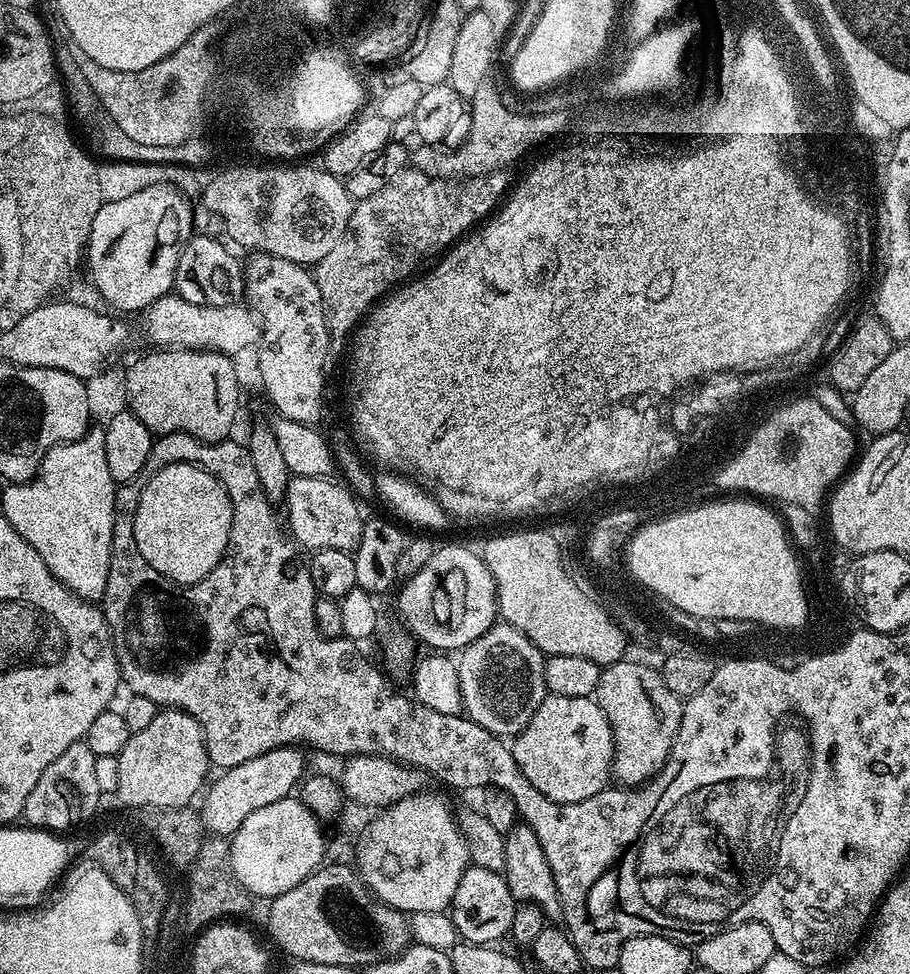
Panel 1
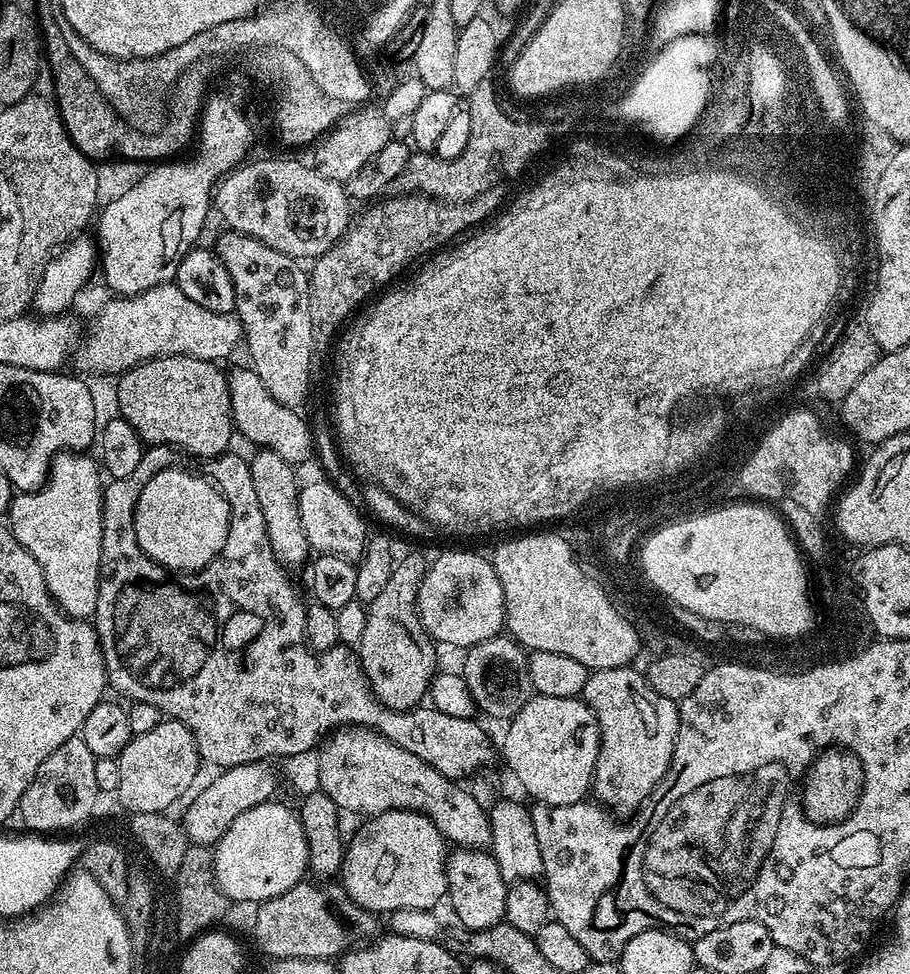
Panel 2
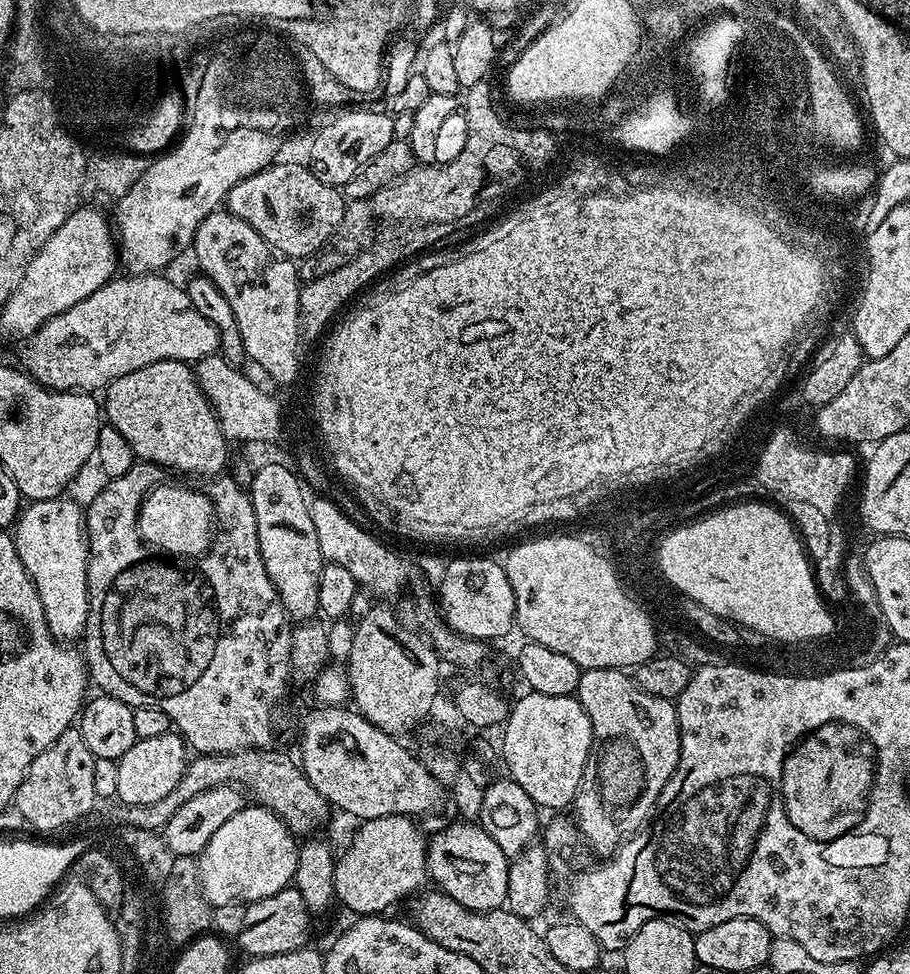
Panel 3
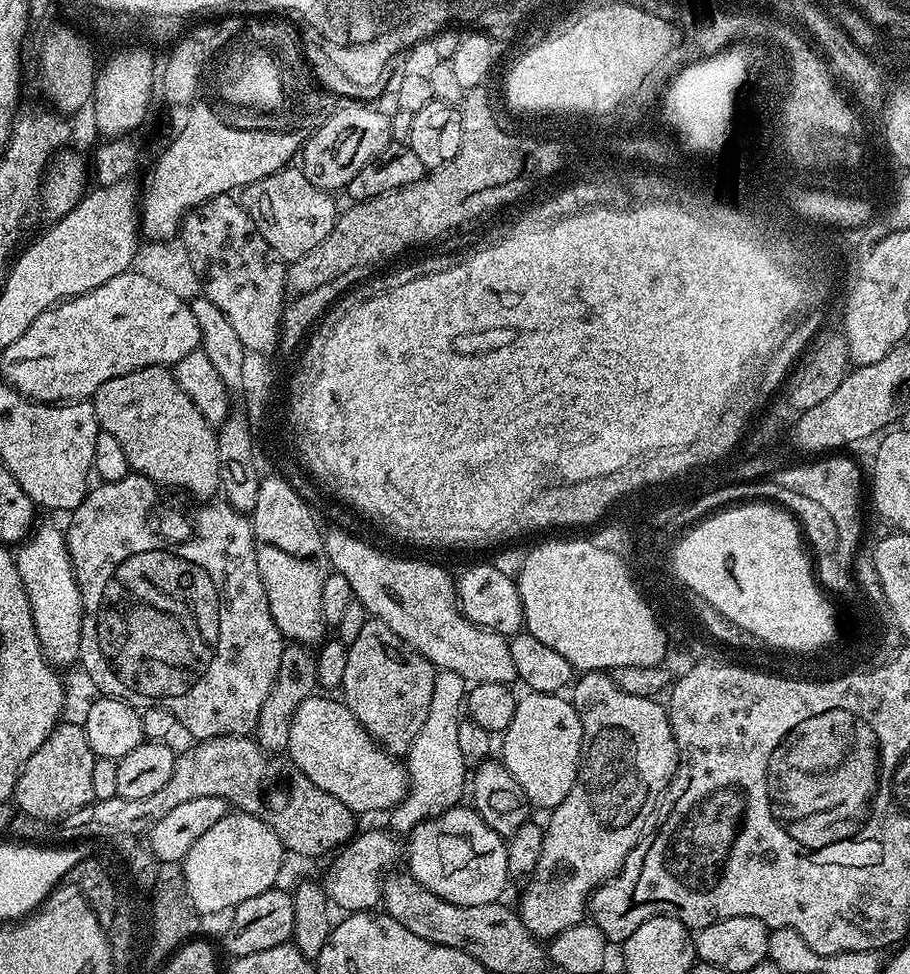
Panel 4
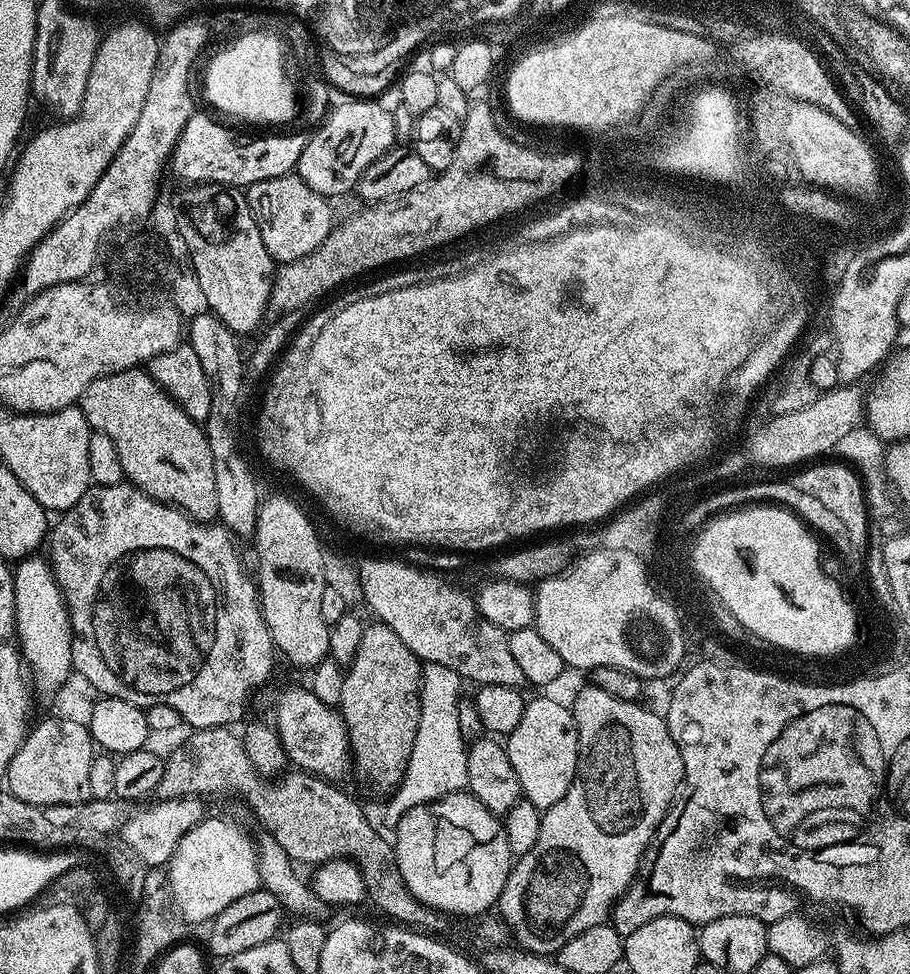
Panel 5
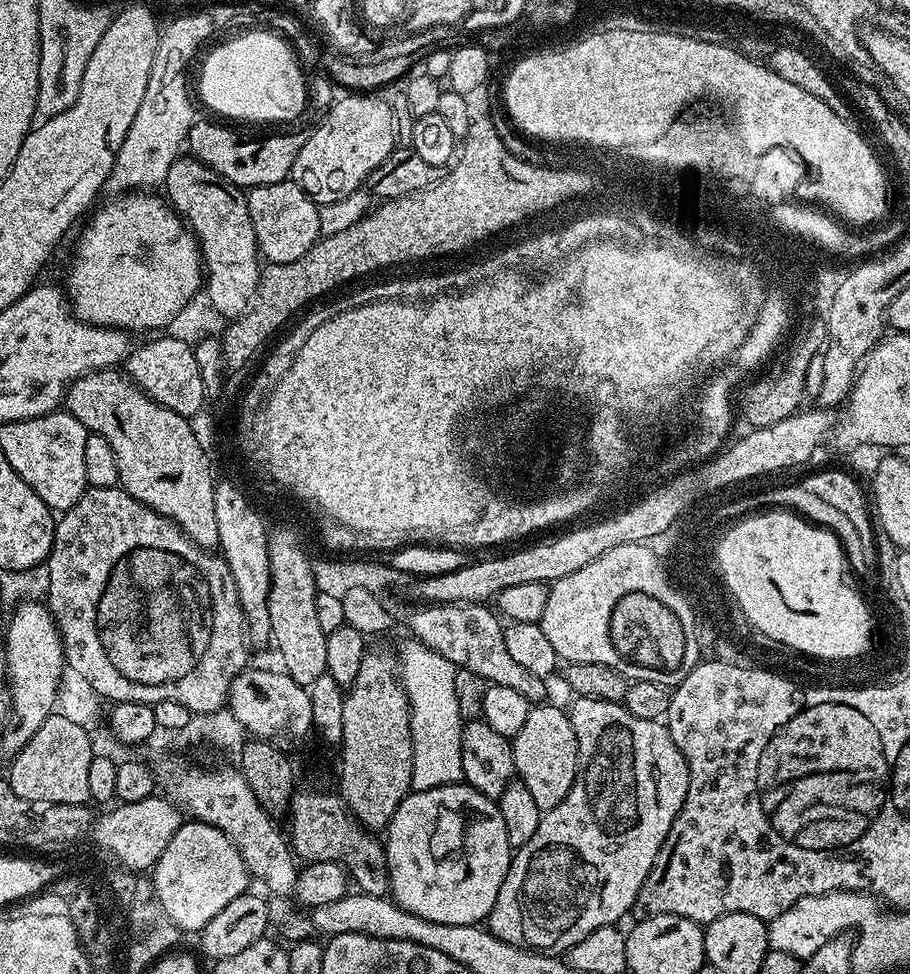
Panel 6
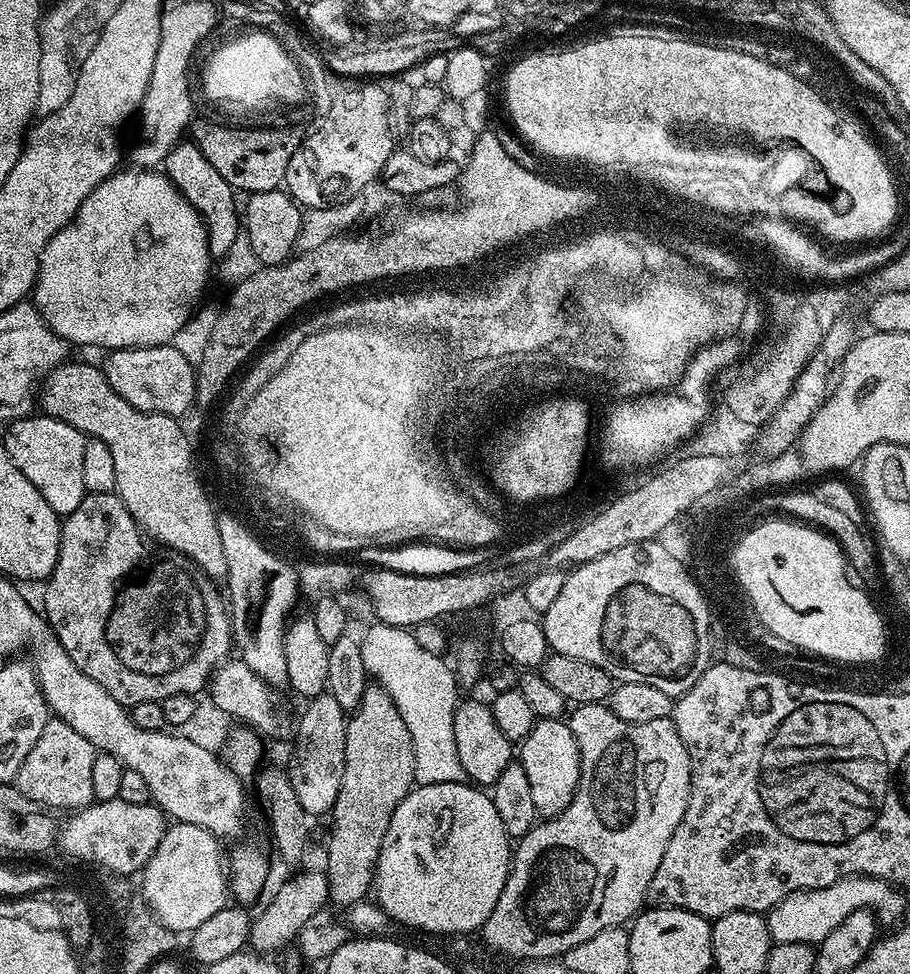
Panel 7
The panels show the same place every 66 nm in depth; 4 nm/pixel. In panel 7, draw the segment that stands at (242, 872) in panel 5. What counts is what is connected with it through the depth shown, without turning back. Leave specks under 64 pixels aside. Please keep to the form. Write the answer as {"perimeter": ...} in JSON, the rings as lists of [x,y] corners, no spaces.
{"perimeter":[[[176,822],[165,827],[154,854],[143,866],[140,884],[138,880],[139,895],[152,900],[178,934],[191,934],[206,918],[214,918],[214,914],[226,906],[230,893],[220,844],[221,841],[202,830],[202,826]]]}

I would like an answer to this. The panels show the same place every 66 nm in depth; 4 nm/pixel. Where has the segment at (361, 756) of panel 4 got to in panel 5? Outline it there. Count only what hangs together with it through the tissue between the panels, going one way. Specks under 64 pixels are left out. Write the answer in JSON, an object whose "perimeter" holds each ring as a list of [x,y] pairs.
{"perimeter":[[[311,687],[288,688],[276,700],[274,727],[289,761],[299,771],[310,772],[322,780],[344,782],[354,768],[348,728],[335,707],[313,694]]]}

